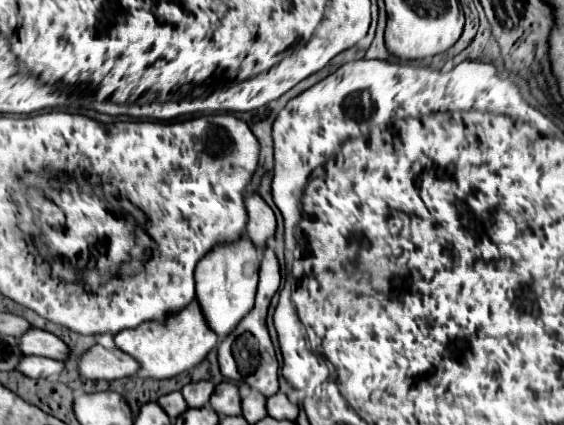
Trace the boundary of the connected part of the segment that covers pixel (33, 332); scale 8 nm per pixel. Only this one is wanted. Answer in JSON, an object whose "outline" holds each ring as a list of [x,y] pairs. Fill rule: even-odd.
{"outline":[[[30,328],[18,338],[18,348],[22,354],[34,354],[34,356],[44,356],[52,360],[66,360],[68,358],[68,348],[66,344],[56,338],[50,332]]]}

